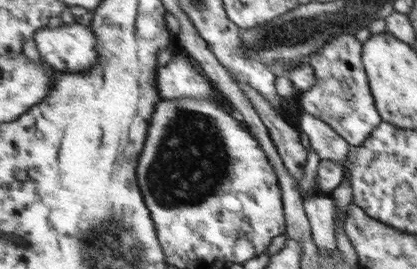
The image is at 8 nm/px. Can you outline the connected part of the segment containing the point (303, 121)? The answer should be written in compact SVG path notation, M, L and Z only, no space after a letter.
M304 112L296 126L308 136L310 146L316 150L320 160L346 163L351 144L327 122L313 114Z

